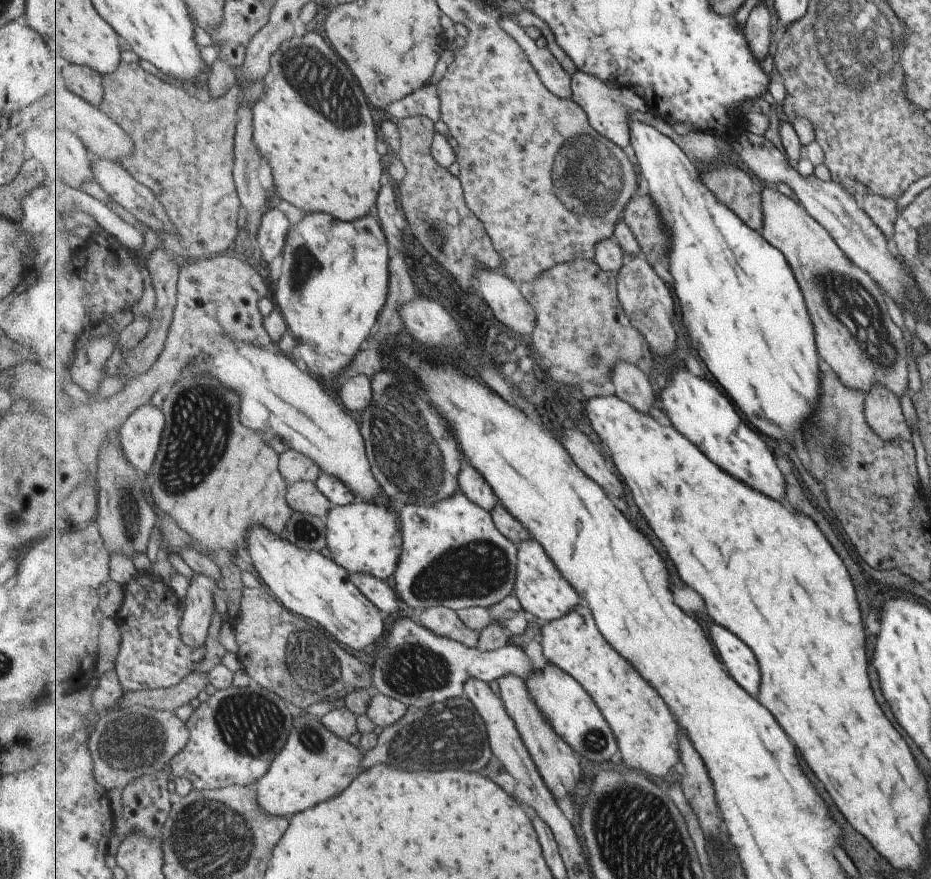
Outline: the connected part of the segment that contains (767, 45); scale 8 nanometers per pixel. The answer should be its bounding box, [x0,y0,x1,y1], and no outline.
[744,2,775,62]

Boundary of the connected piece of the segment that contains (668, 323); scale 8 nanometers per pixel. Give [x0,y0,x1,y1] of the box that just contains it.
[618,256,677,358]

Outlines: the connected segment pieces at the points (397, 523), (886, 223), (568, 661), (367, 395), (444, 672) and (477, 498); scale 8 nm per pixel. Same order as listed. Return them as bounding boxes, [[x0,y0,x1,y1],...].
[[316,473,404,579],[861,194,898,252],[538,606,679,776],[338,374,373,415],[372,617,535,709],[456,456,497,514]]

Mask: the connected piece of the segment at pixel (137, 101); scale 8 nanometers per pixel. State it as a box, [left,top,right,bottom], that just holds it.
[97,60,265,262]

